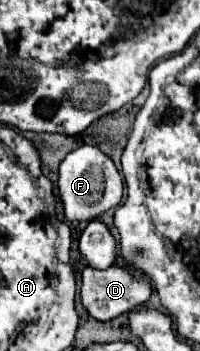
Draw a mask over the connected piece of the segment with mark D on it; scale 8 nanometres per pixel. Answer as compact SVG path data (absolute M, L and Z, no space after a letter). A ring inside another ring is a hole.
M112 265L104 271L86 267L82 271L82 287L80 287L82 305L98 321L112 321L112 319L120 317L122 313L130 313L130 311L142 307L150 299L150 293L152 293L150 281L146 277L134 277L134 273L128 271L126 267Z

